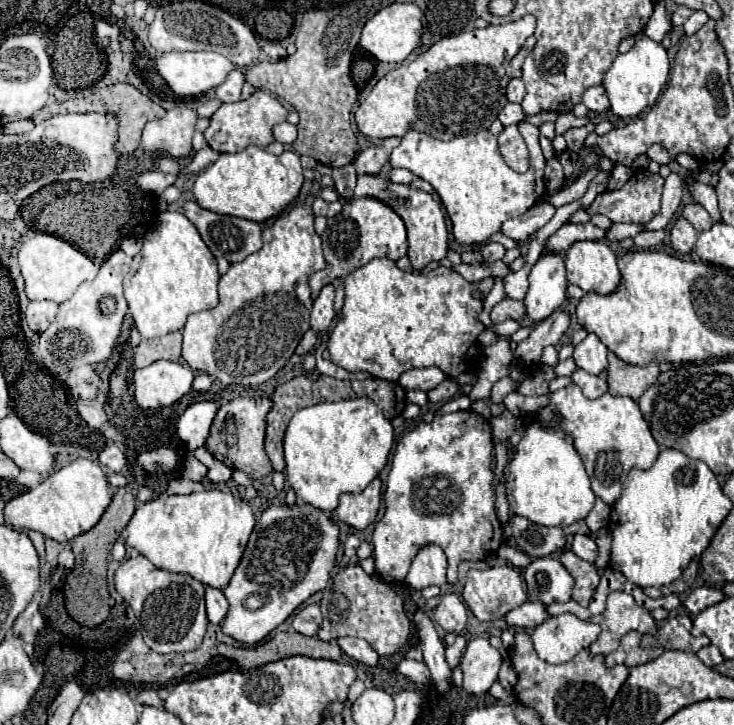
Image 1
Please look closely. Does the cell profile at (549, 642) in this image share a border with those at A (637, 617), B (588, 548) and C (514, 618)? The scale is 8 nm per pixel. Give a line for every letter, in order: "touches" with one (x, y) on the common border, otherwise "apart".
A: touches (598, 634)
B: apart
C: touches (540, 624)

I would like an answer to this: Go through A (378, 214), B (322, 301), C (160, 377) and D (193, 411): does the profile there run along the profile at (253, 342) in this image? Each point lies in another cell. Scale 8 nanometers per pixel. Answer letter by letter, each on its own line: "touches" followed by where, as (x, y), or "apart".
A: touches (322, 252)
B: touches (309, 314)
C: touches (189, 366)
D: apart

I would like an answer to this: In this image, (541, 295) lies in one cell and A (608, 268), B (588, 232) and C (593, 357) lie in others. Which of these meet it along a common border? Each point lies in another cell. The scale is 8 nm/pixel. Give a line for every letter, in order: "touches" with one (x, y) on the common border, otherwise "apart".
A: touches (565, 269)
B: touches (553, 253)
C: apart

